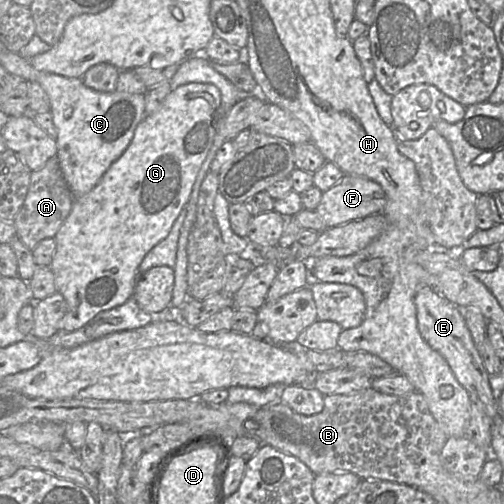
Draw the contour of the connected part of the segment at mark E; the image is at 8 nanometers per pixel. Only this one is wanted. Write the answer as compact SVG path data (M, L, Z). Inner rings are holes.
M423 287L414 297L417 327L425 342L438 352L448 363L457 381L469 392L471 401L480 401L489 418L499 414L498 400L495 399L487 370L475 346L463 314L456 305L448 301L431 287Z

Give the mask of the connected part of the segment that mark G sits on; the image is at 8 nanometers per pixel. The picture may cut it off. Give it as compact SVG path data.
M189 83L174 88L166 96L159 109L151 115L146 115L144 119L138 124L134 132L133 139L128 148L121 155L121 157L109 167L98 184L89 192L74 200L70 214L54 237L56 242L56 249L53 254L52 262L49 266L54 274L56 292L59 292L67 303L67 311L63 318L60 320L60 331L71 332L80 329L99 312L121 305L132 297L134 287L137 282L137 272L139 265L143 261L146 254L155 245L157 245L160 241L168 236L174 222L190 199L197 174L213 144L214 136L218 132L220 104L220 90L213 84Z

